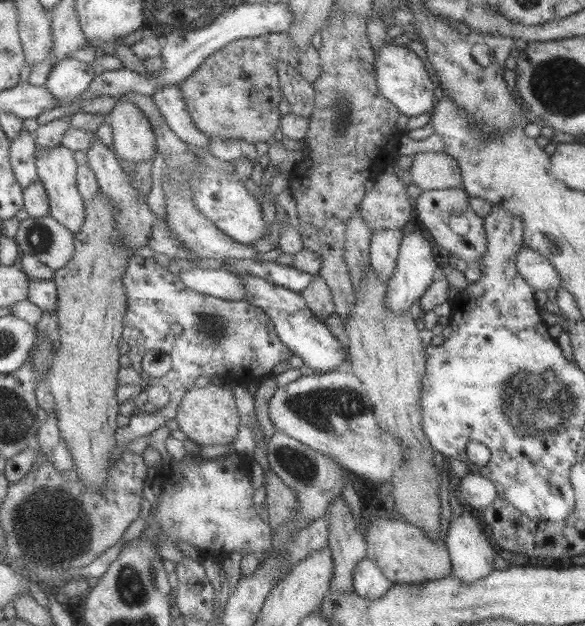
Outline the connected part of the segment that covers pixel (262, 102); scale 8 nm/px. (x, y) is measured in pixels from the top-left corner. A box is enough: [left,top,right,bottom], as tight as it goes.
[180,32,322,144]

